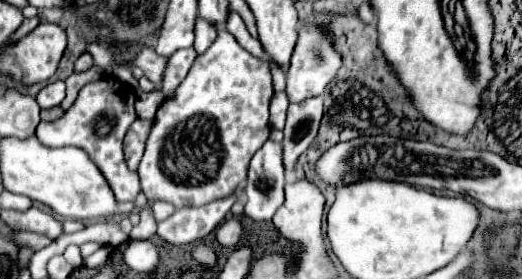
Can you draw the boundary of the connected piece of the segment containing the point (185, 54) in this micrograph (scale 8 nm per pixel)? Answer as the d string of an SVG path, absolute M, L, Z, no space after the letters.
M195 48L177 50L177 52L169 58L167 72L165 72L165 80L163 80L163 86L161 86L161 90L165 92L167 98L175 92L175 88L179 86L179 82L187 76L187 72L189 72L191 64L195 62L195 58L197 58Z

